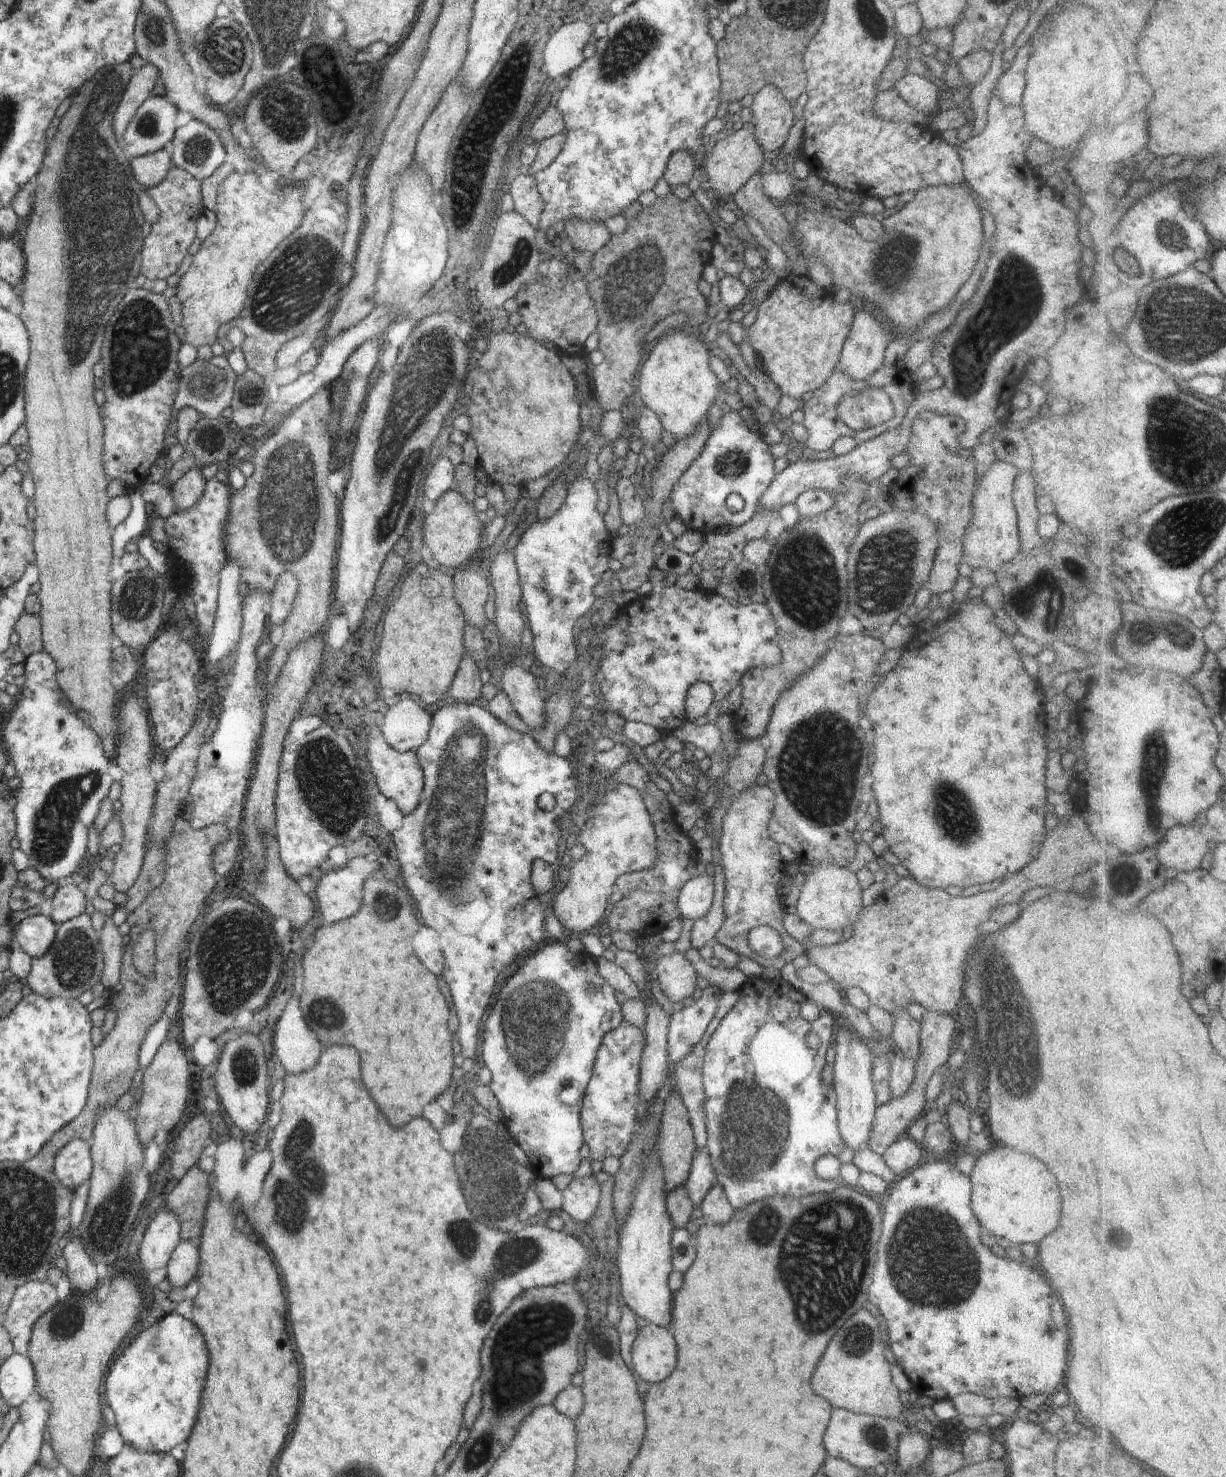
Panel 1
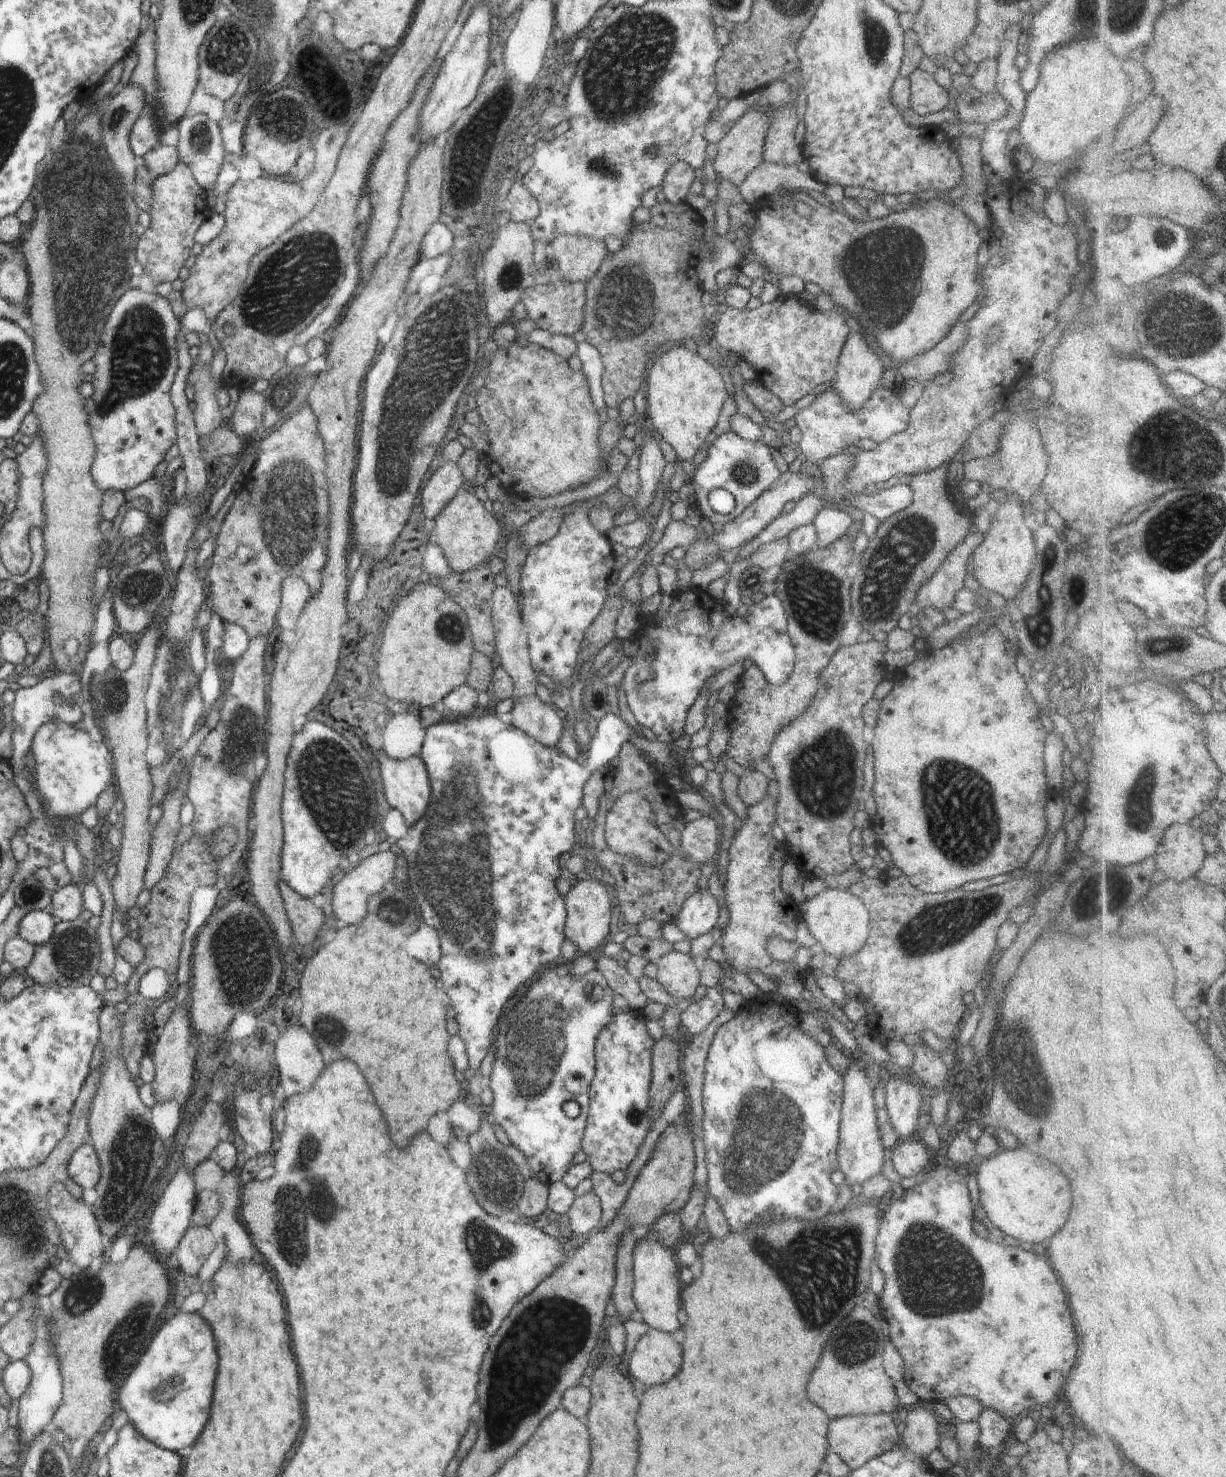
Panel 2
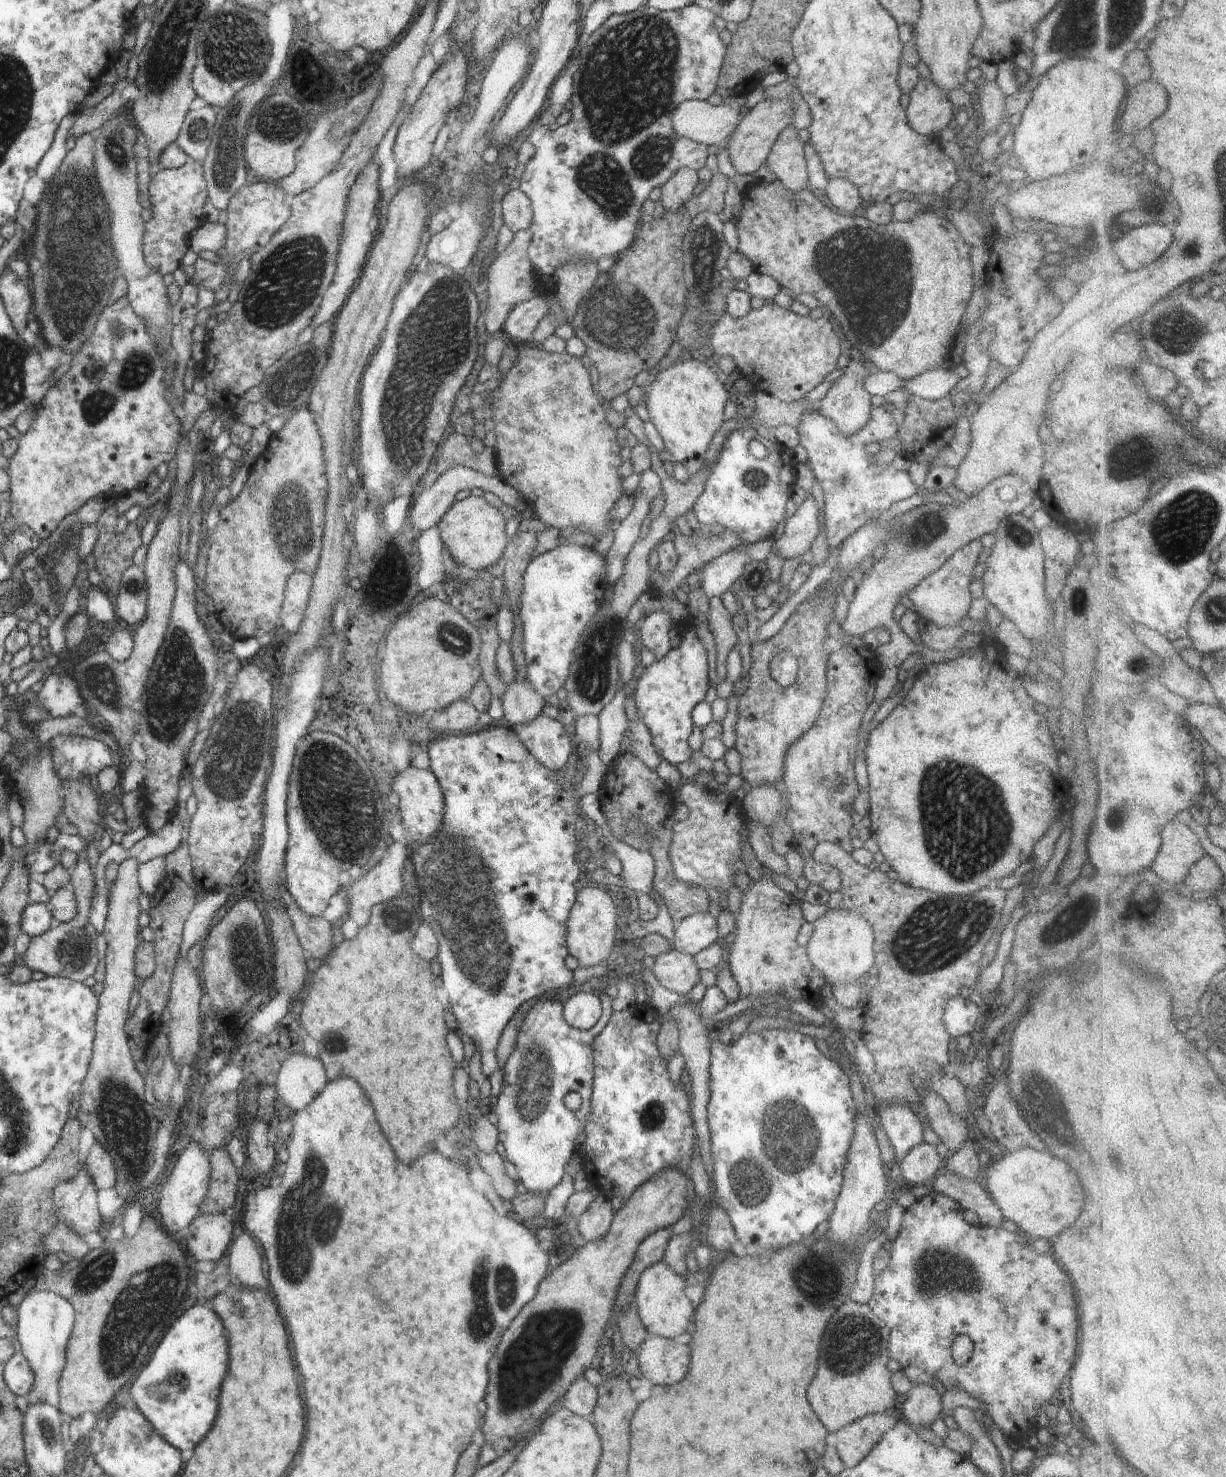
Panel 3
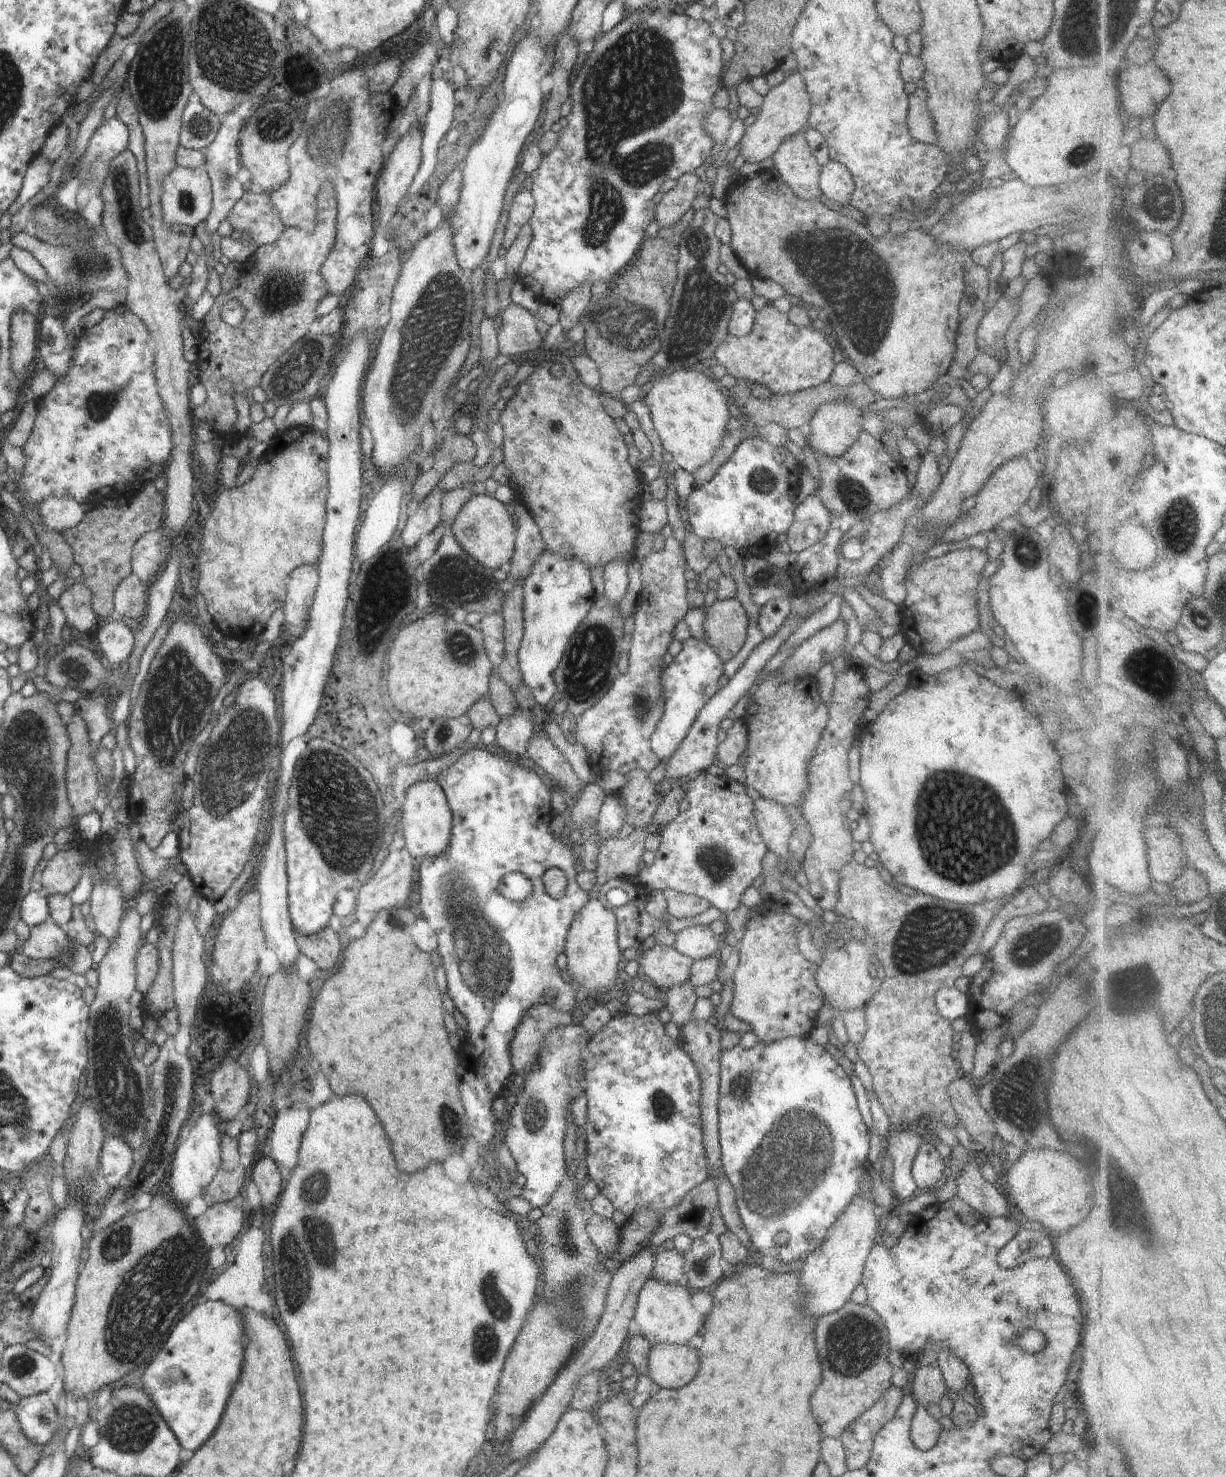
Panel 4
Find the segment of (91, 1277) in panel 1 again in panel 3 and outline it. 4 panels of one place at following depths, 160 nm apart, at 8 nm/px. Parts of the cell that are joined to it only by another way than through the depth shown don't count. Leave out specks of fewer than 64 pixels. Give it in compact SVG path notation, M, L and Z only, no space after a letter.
M82 1164L71 1181L57 1184L53 1190L56 1218L68 1228L72 1228L78 1236L98 1232L103 1220L98 1213L97 1193L96 1185Z

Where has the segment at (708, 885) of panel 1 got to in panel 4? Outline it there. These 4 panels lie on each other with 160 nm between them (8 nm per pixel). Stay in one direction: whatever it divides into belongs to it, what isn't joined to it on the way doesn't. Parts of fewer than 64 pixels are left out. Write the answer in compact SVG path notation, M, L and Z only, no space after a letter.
M694 925L677 932L673 947L680 954L697 961L719 955L722 939L708 925Z

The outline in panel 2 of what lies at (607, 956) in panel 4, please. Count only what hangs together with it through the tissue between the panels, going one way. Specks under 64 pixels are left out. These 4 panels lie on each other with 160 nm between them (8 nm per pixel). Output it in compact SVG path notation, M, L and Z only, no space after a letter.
M593 878L579 881L564 897L567 910L564 936L578 946L579 954L599 952L602 940L610 933L611 911L615 902L607 890L608 887L601 879Z

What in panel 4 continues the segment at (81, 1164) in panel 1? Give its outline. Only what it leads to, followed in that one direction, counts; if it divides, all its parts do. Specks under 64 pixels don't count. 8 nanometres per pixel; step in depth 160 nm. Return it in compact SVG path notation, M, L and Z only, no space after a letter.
M116 1137L103 1139L99 1154L99 1174L104 1176L111 1189L120 1186L127 1178L135 1155L122 1139Z

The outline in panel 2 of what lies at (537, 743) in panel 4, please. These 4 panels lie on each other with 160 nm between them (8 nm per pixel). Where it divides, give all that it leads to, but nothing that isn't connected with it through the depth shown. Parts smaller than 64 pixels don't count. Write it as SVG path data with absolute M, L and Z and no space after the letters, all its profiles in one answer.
M538 695L519 698L512 707L512 725L516 728L522 729L527 735L530 735L538 743L544 746L556 748L556 743L560 738L564 725L560 716L555 711L551 704L546 704L540 701Z

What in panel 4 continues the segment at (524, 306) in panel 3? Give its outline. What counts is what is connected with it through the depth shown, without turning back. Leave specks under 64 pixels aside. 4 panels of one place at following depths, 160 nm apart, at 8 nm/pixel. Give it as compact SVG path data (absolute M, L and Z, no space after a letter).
M512 302L500 318L500 332L497 334L499 352L518 356L540 349L543 340L534 320L529 310Z

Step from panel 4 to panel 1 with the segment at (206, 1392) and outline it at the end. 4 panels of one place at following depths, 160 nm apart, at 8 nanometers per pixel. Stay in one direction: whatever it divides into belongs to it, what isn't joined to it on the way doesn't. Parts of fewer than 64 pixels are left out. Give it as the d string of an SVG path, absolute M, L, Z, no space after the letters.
M174 1312L168 1313L157 1323L154 1323L149 1328L137 1334L134 1341L124 1349L124 1352L116 1358L115 1362L108 1369L106 1375L106 1391L104 1391L105 1405L110 1406L114 1411L116 1428L122 1435L125 1444L132 1445L134 1448L147 1453L170 1453L172 1448L178 1446L178 1444L182 1444L182 1442L186 1442L188 1436L190 1436L190 1432L192 1432L192 1426L196 1422L196 1414L198 1414L198 1406L200 1406L200 1392L202 1392L202 1386L204 1386L206 1372L208 1372L208 1350L206 1350L204 1338L198 1332L198 1328L183 1316L177 1315Z

